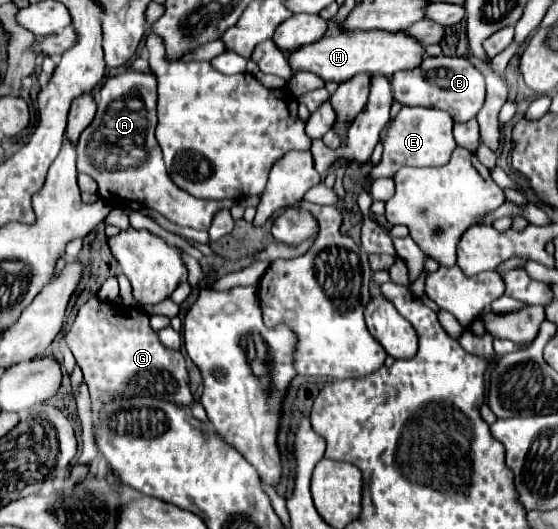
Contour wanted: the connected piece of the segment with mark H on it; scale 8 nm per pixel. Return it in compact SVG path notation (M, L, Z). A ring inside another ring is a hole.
M351 30L349 34L339 36L325 36L309 46L297 48L289 56L289 66L293 72L313 72L321 76L325 82L333 80L337 84L351 80L355 74L383 74L393 76L401 70L413 70L421 66L425 48L405 30L401 32L387 32L387 30Z

